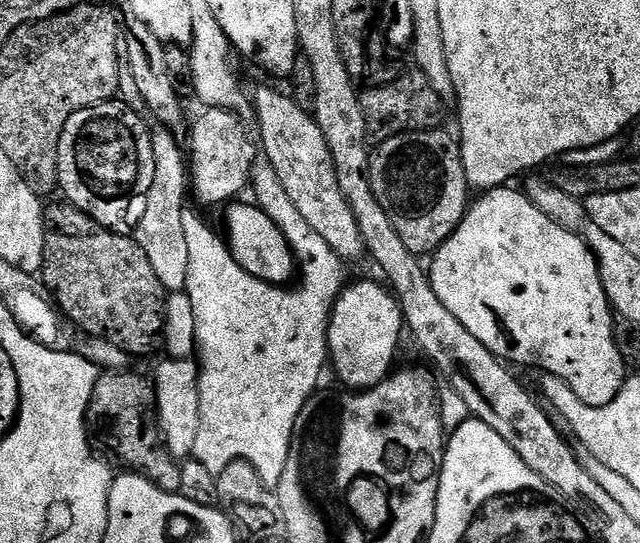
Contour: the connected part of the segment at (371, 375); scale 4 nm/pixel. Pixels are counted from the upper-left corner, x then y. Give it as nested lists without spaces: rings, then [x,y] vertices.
[[[382,281],[379,282],[355,282],[352,286],[350,283],[331,310],[331,323],[327,329],[329,366],[351,392],[368,390],[388,378],[396,365],[399,337],[405,334],[399,299]]]

